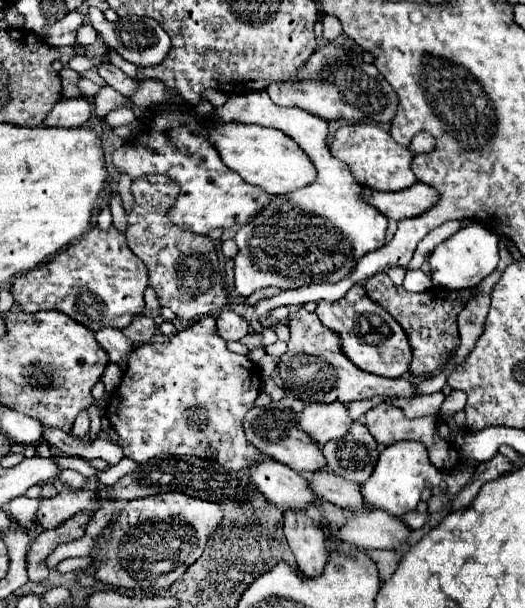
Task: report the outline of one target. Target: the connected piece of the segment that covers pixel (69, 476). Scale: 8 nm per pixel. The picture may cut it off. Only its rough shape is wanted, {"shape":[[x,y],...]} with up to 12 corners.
{"shape":[[70,469],[59,479],[66,488],[82,489],[87,478]]}

